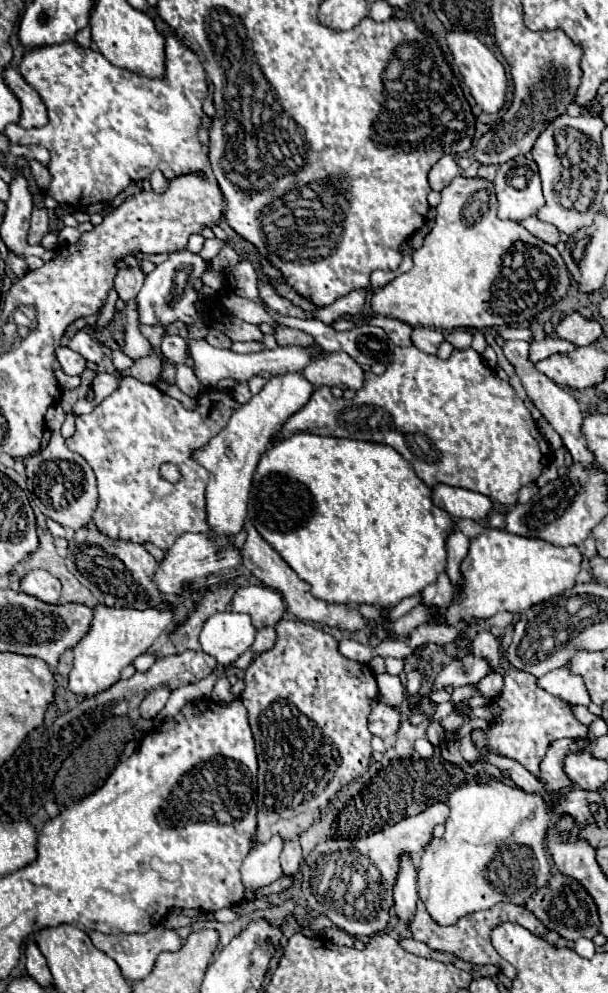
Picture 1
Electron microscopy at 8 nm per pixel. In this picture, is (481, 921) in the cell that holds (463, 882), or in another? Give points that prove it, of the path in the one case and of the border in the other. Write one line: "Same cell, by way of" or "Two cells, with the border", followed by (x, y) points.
Two cells, with the border (440, 925), (443, 927), (456, 925), (457, 921), (461, 920), (461, 917), (469, 916), (477, 911), (492, 909), (495, 905), (502, 902), (517, 905)

